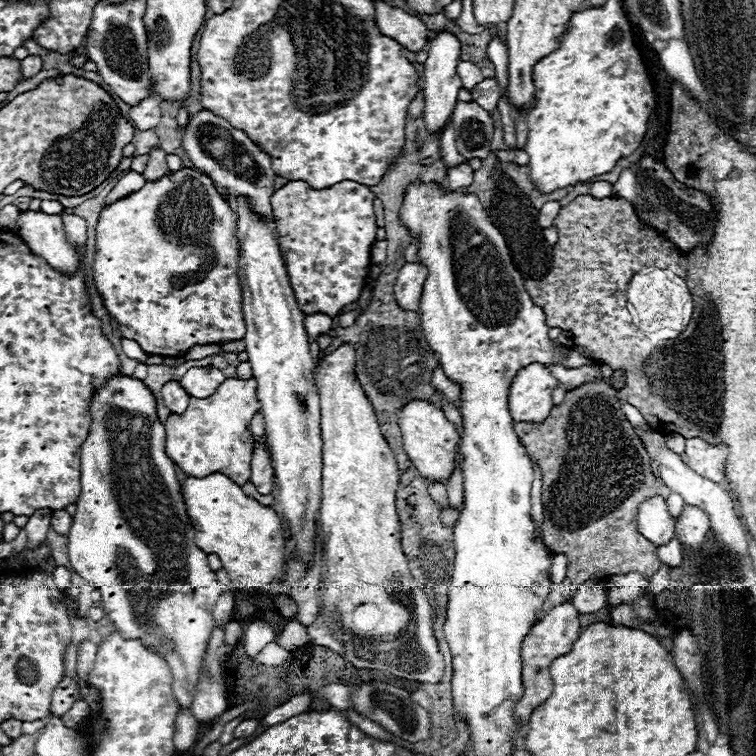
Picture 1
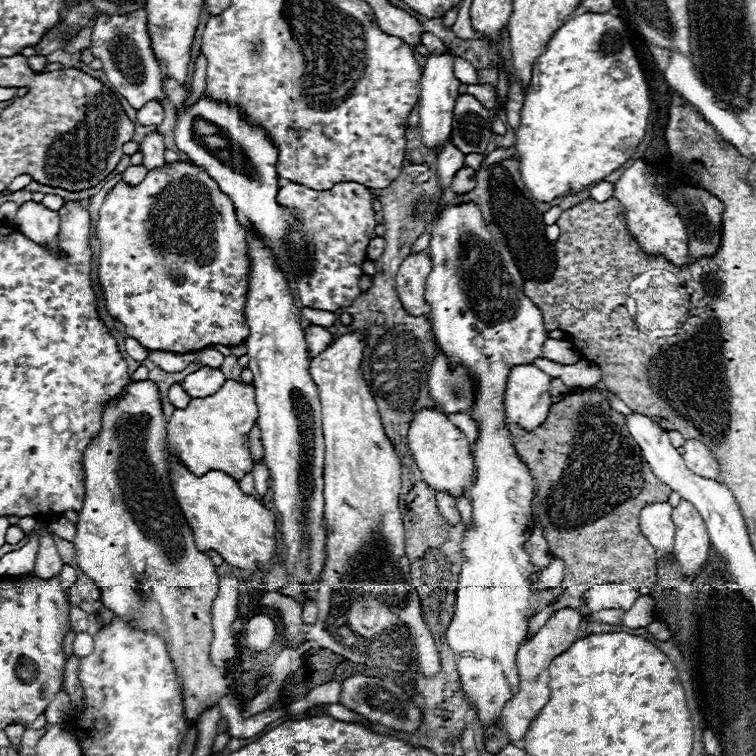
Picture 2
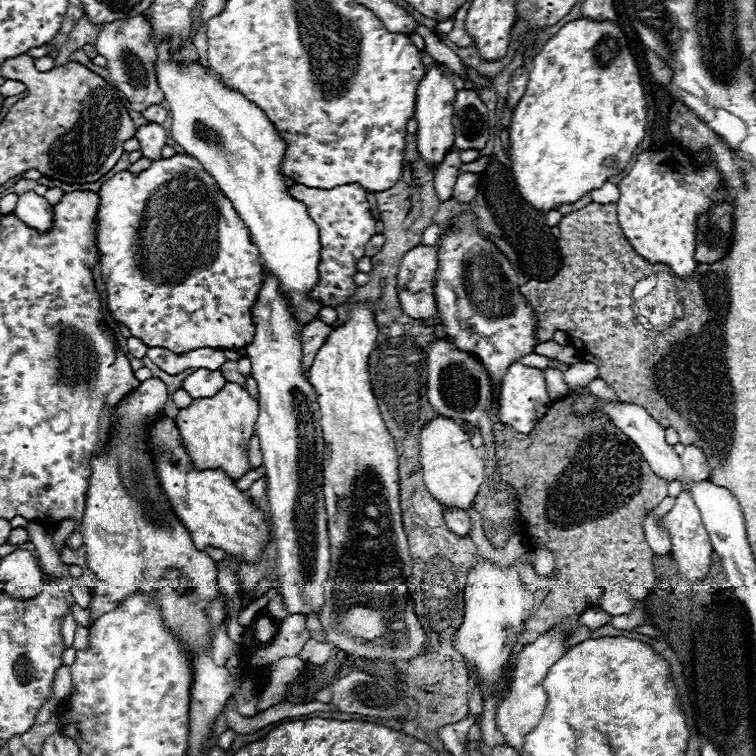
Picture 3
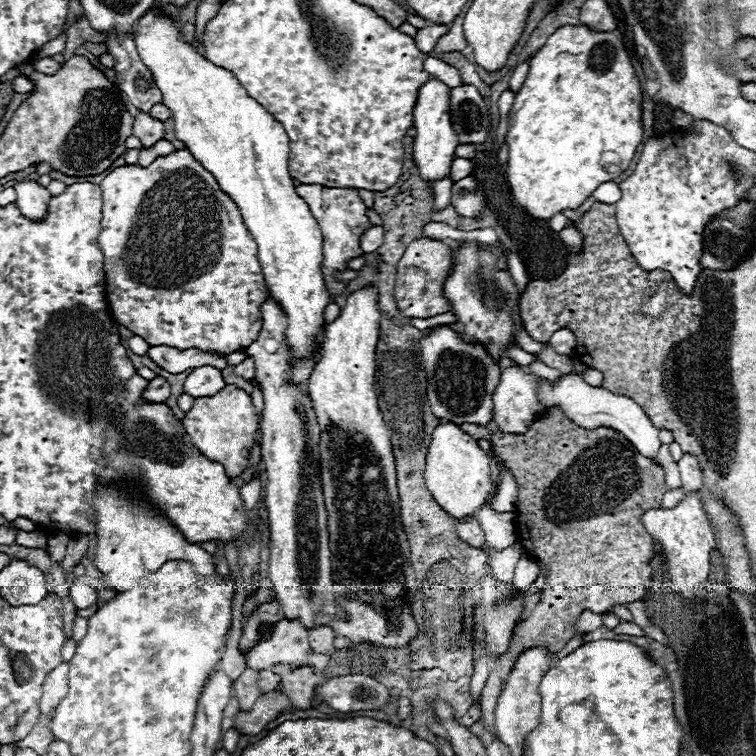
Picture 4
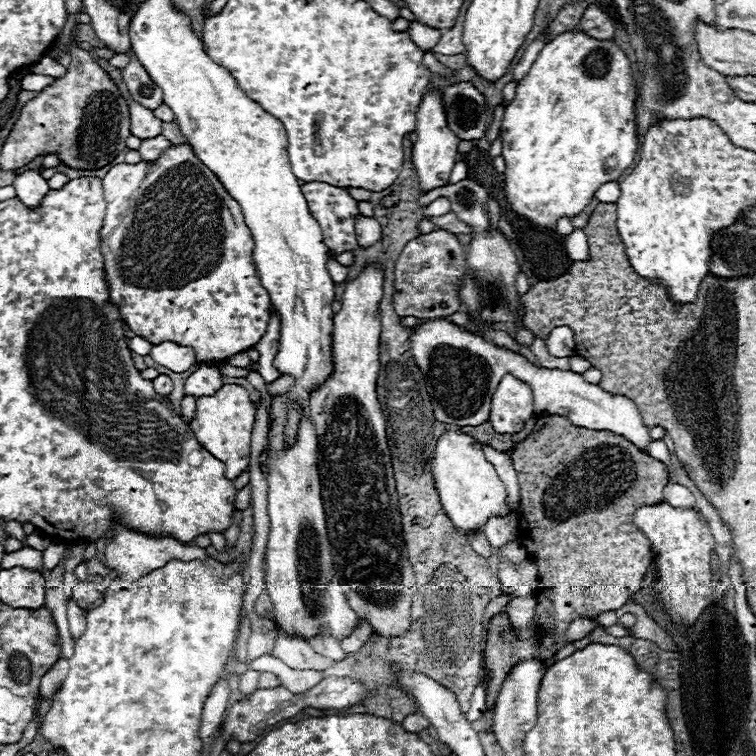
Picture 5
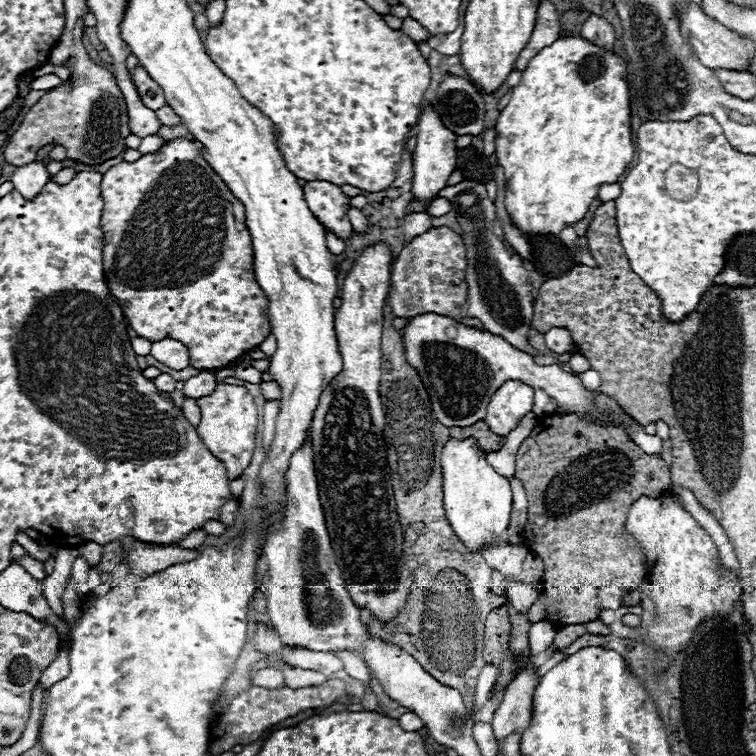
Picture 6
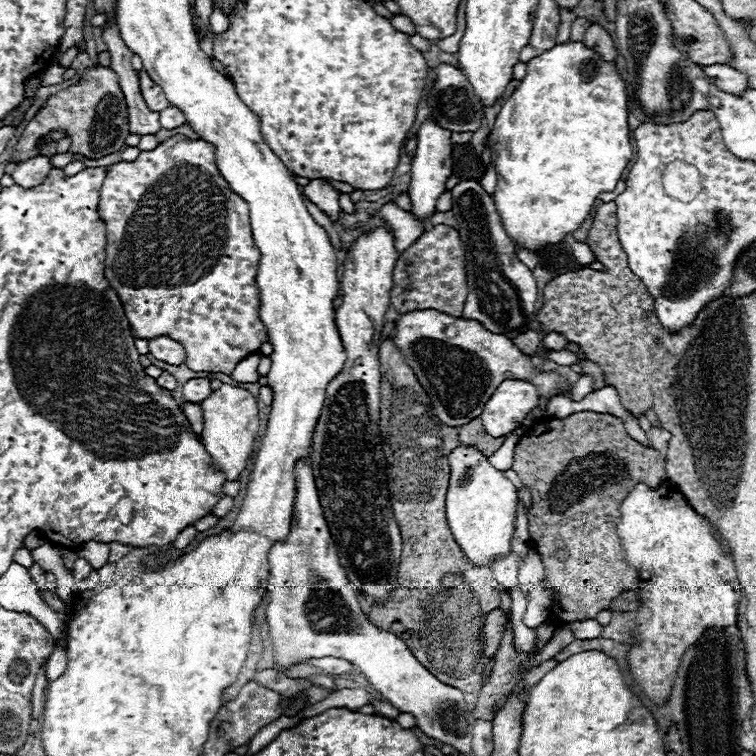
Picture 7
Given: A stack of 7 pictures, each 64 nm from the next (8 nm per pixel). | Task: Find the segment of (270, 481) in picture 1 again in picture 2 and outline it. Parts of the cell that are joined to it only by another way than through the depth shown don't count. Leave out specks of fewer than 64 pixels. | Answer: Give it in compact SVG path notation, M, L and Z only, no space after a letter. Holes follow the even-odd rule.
M264 460L254 462L252 468L252 476L254 476L254 484L256 484L256 492L260 496L264 496L270 490L270 474L268 474L268 466Z

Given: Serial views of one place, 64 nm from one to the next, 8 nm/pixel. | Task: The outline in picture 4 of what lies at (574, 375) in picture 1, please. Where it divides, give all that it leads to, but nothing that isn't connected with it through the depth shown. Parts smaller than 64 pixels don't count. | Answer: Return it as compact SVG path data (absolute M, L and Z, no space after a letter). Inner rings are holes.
M518 346L510 348L508 356L510 356L510 358L512 358L516 364L520 364L520 366L528 366L528 364L532 364L534 360L538 360L538 356L536 356L536 354L524 352L524 350L522 350L522 348L518 348Z

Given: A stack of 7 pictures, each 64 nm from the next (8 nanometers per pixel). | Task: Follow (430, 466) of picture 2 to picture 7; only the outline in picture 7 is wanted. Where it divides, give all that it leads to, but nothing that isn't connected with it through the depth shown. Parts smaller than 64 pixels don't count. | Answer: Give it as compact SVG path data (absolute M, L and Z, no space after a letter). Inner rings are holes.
M456 446L448 456L450 482L446 492L446 518L454 540L474 564L490 564L494 556L510 552L514 532L516 490L512 482L498 472L488 458L474 446Z

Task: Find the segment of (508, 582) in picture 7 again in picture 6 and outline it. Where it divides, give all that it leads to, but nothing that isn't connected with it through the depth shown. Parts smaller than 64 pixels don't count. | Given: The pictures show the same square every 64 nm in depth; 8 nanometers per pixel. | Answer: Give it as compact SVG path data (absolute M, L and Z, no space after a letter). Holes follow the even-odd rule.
M502 544L502 546L484 546L480 550L484 556L486 564L490 568L496 568L502 576L512 576L518 578L522 572L522 562L528 556L526 546L516 546L516 544Z

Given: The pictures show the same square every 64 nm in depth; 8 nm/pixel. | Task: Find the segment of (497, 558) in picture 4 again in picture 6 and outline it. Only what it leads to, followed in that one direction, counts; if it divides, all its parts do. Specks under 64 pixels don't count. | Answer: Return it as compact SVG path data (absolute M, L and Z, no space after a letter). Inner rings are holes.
M508 578L508 580L506 580L506 596L508 596L508 602L510 602L514 608L518 608L518 606L522 606L522 604L528 606L528 604L536 602L538 592L536 592L536 588L534 588L532 584L524 584L524 582L520 582L520 580Z

